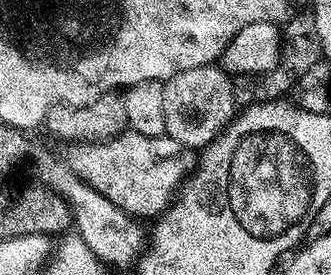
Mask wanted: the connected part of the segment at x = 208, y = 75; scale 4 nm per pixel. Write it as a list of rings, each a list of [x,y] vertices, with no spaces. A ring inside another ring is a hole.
[[[219,65],[186,68],[186,72],[178,72],[164,79],[162,88],[162,117],[166,120],[167,137],[178,140],[178,144],[189,148],[203,148],[209,145],[220,134],[221,130],[232,121],[237,113],[236,90],[232,87],[233,79]]]

